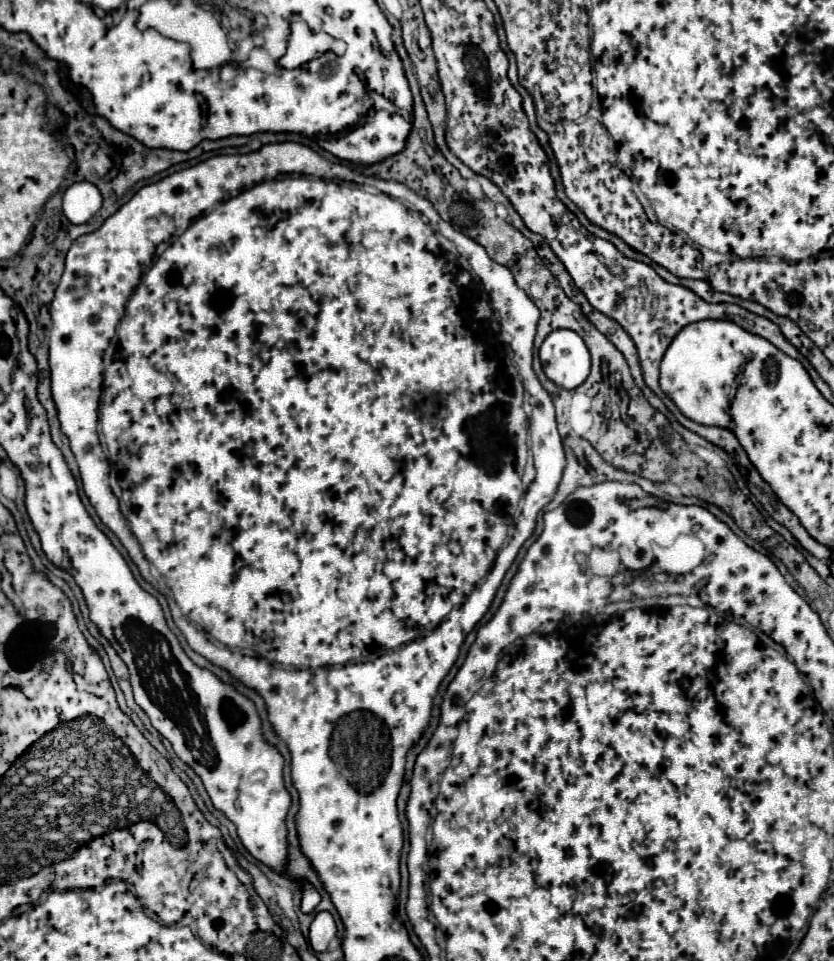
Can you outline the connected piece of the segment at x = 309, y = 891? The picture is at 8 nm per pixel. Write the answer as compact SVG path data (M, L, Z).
M304 883L304 895L302 895L302 907L300 909L304 913L312 913L318 907L318 903L320 903L318 891L314 891L308 883Z

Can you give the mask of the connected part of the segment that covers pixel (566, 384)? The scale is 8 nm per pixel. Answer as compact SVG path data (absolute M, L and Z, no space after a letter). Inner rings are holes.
M572 329L552 331L540 347L540 361L546 377L564 389L578 387L590 373L588 347Z

